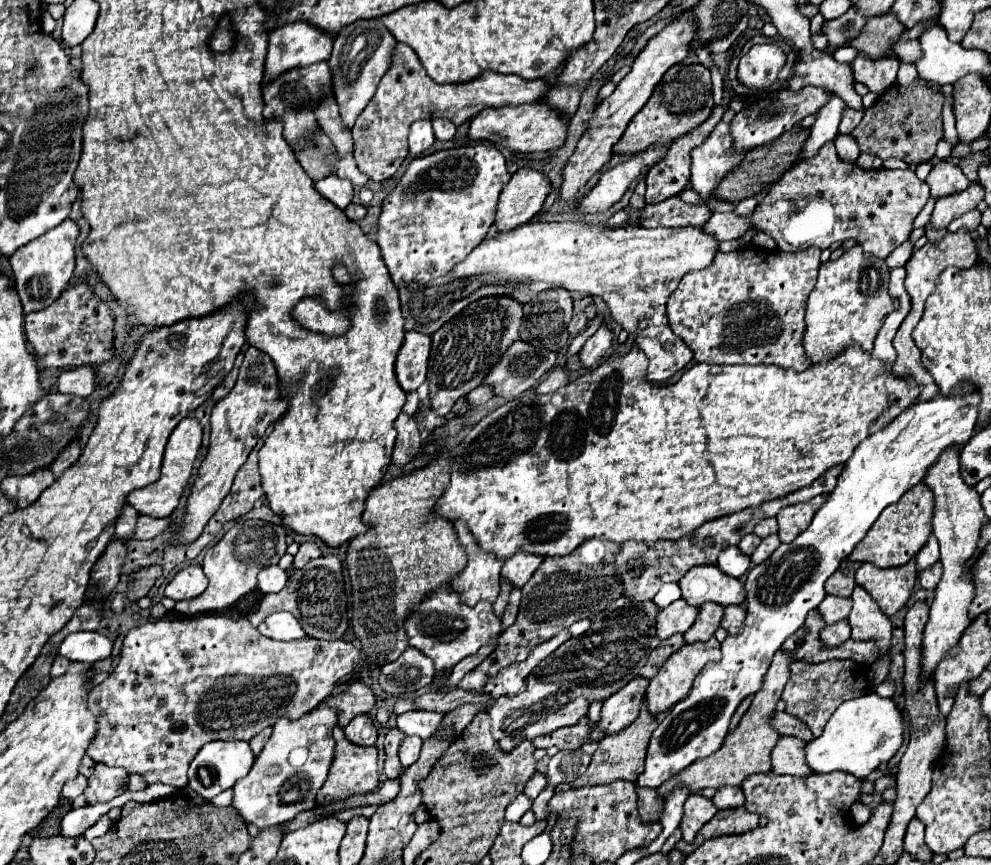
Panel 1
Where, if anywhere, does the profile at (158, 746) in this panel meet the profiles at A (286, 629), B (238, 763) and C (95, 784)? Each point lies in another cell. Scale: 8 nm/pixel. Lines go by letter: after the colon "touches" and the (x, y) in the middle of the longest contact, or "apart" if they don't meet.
A: touches (278, 640)
B: touches (203, 745)
C: touches (114, 766)

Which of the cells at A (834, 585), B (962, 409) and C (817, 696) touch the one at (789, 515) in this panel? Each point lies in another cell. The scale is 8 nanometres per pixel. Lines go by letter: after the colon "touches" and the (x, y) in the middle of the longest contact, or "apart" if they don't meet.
A: apart
B: touches (809, 522)
C: apart

